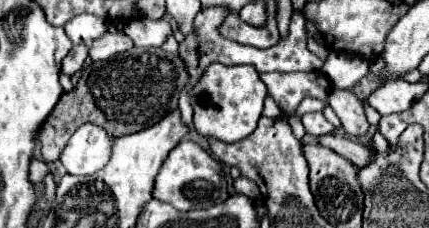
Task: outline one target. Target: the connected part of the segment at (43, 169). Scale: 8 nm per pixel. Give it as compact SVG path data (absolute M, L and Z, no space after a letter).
M33 159L33 161L31 161L31 167L29 167L29 179L31 179L31 183L39 185L49 173L51 173L49 163L45 163L45 161L41 161L41 159Z

